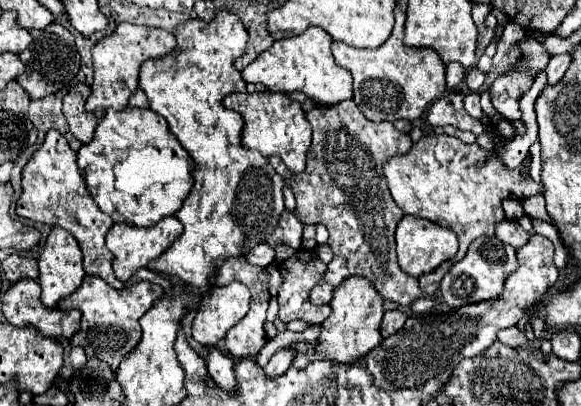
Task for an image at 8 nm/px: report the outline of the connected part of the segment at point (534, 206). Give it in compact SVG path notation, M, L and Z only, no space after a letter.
M542 195L528 197L526 201L522 201L522 205L524 205L524 211L526 211L526 215L532 215L534 219L552 221L552 219L550 219L550 215L546 213L546 203L544 203L544 197L542 197Z

